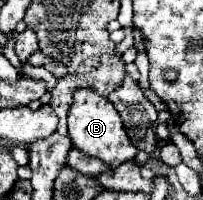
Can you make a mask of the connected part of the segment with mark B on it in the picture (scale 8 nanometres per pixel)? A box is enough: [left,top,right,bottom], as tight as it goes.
[67,89,137,169]

